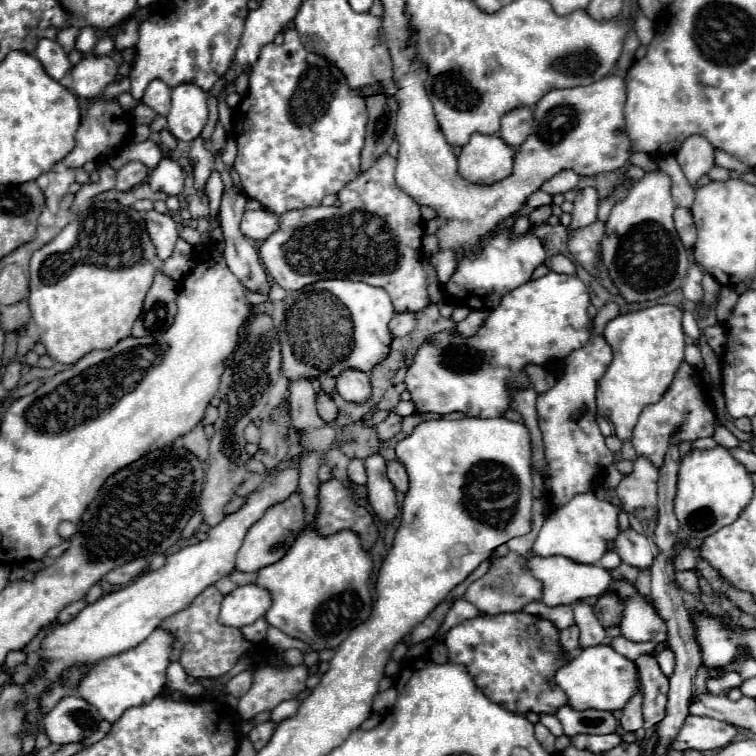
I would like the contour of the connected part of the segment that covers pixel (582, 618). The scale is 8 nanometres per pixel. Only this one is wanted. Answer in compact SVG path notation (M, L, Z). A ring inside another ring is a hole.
M580 600L580 602L574 602L572 608L574 608L576 626L580 628L580 648L588 648L588 646L598 646L598 644L602 644L606 632L604 632L604 628L600 626L598 618L594 616L592 606L590 606L588 602Z

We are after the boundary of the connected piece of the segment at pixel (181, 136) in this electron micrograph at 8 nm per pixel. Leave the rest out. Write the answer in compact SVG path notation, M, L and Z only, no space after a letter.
M180 84L172 90L172 108L168 114L168 128L176 140L190 142L200 136L208 122L208 94L192 84Z

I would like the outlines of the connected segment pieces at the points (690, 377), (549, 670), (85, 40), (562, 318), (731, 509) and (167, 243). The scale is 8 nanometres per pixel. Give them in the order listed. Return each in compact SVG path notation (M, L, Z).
M682 362L676 370L676 376L670 384L670 388L664 392L660 402L646 406L640 414L640 420L634 428L632 446L638 456L646 456L654 466L662 466L664 454L668 450L670 442L684 442L684 440L698 440L712 436L716 424L716 416L706 400L700 374L696 368L692 368L688 362Z
M512 612L512 614L498 614L498 616L484 616L474 620L464 620L462 624L454 626L446 634L446 646L448 646L448 660L464 664L474 678L476 686L496 704L502 704L510 712L556 712L560 706L566 704L566 694L562 690L556 690L552 686L552 674L556 672L556 666L564 664L564 658L560 656L560 642L558 642L560 630L540 618L530 616L524 612Z
M86 26L86 28L80 30L74 48L76 48L78 52L82 52L82 54L90 54L90 50L94 48L94 44L96 44L96 32L94 32L94 28L88 28L88 26Z
M552 274L552 278L528 280L526 284L510 290L498 306L494 306L478 328L474 336L460 336L458 332L438 332L428 342L424 342L412 358L408 372L404 376L406 390L412 394L416 412L426 414L452 414L462 412L472 418L500 418L512 404L510 388L530 388L532 382L526 374L526 366L546 366L550 360L562 360L572 350L582 348L590 338L590 318L588 318L590 294L588 288L578 278L562 278Z
M714 446L710 450L690 450L680 460L678 494L674 500L674 512L680 522L680 530L688 538L704 540L716 530L732 524L744 506L752 500L750 472L740 464L728 448Z
M146 212L146 226L148 226L148 234L156 246L158 258L166 260L178 240L178 230L176 230L176 222L170 214L160 214L160 212Z

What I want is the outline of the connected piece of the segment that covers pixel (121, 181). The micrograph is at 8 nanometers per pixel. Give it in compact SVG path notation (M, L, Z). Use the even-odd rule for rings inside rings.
M128 162L124 164L118 174L116 174L116 186L114 190L118 192L126 192L130 188L134 188L136 184L142 184L148 178L148 166L142 162Z

